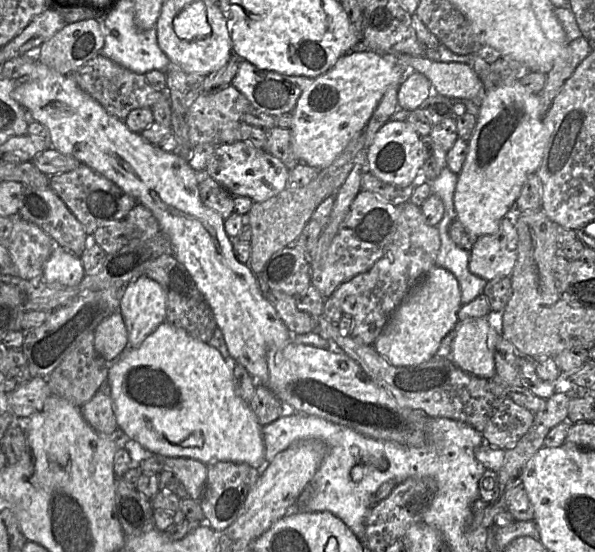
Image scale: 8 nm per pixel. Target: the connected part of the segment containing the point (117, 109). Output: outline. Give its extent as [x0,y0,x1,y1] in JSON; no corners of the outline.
[69,54,162,121]

